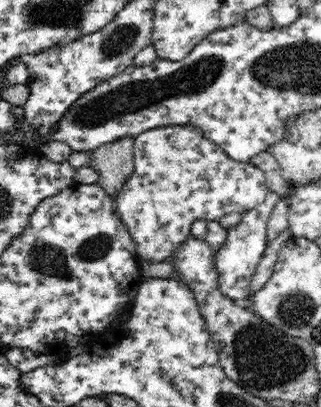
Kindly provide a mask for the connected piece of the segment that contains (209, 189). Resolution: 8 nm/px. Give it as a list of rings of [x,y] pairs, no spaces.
[[[184,124],[174,126],[162,126],[156,127],[152,130],[145,130],[144,132],[133,137],[133,152],[135,153],[135,168],[128,180],[124,182],[122,190],[118,192],[118,196],[114,199],[117,209],[117,214],[122,219],[122,222],[127,226],[132,240],[135,244],[135,252],[142,260],[145,260],[147,264],[155,264],[155,262],[170,261],[171,256],[175,253],[176,247],[183,243],[191,235],[191,226],[195,220],[219,220],[225,214],[232,212],[243,213],[252,210],[255,206],[258,206],[261,202],[264,202],[267,194],[270,191],[270,185],[268,179],[264,176],[264,173],[260,168],[256,168],[249,162],[240,163],[238,161],[227,158],[221,154],[220,148],[216,144],[211,144],[210,141],[202,134],[202,131],[195,126]]]

